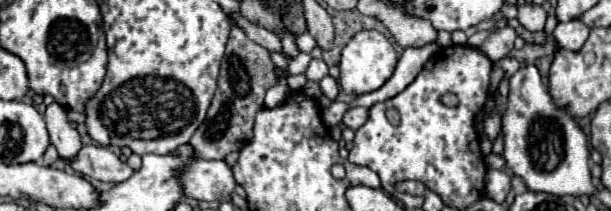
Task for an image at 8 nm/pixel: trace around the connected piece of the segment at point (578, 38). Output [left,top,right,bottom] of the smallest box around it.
[553,19,589,51]

